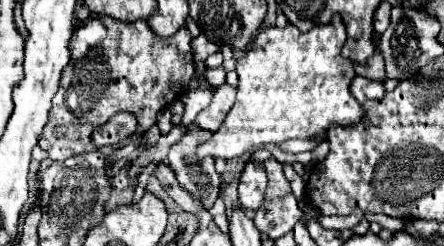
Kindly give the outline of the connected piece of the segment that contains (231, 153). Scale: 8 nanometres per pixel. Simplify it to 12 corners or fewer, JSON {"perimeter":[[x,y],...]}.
{"perimeter":[[341,22],[257,34],[199,158],[359,122]]}

